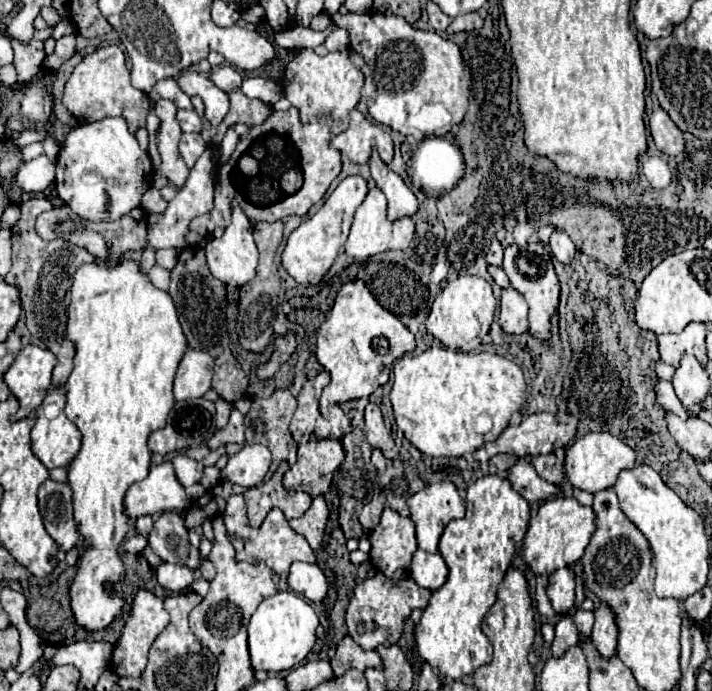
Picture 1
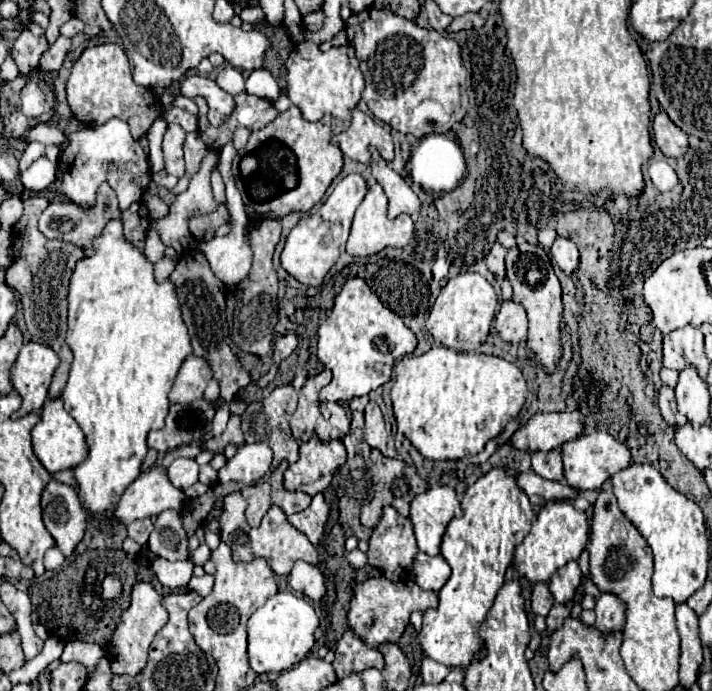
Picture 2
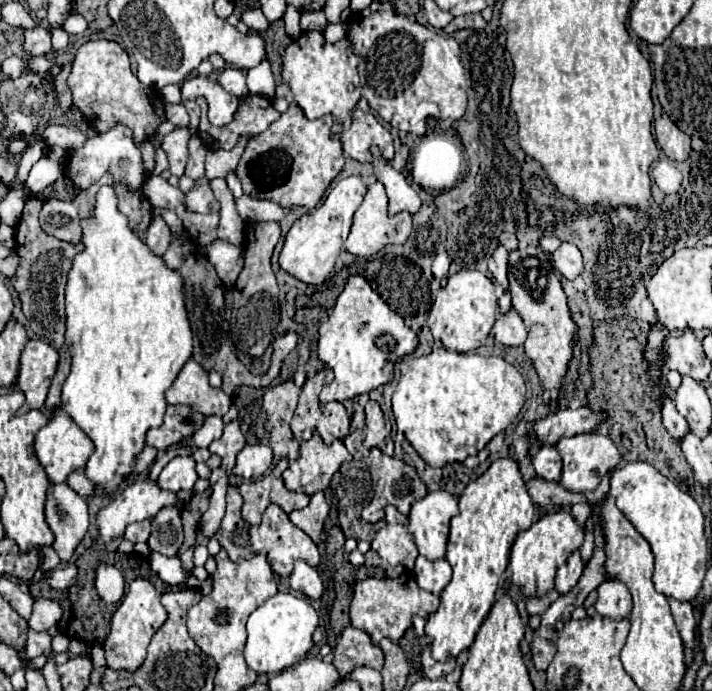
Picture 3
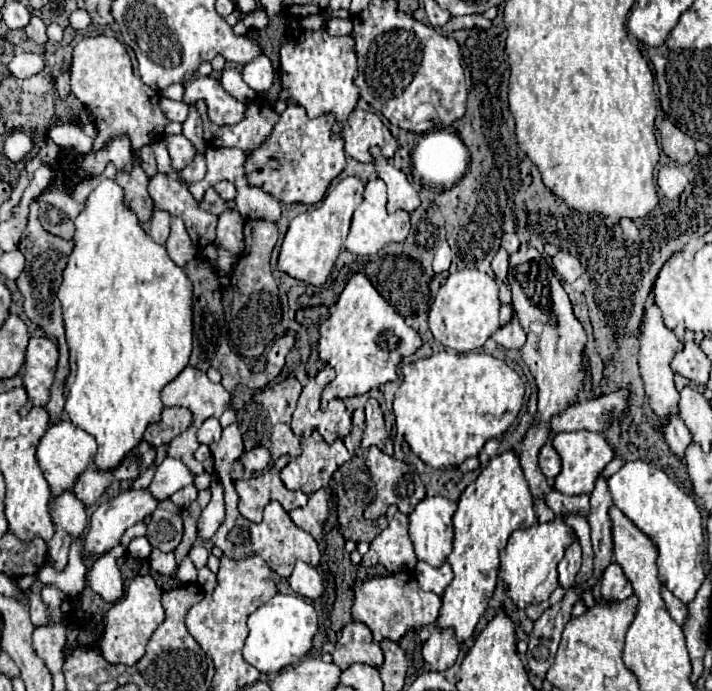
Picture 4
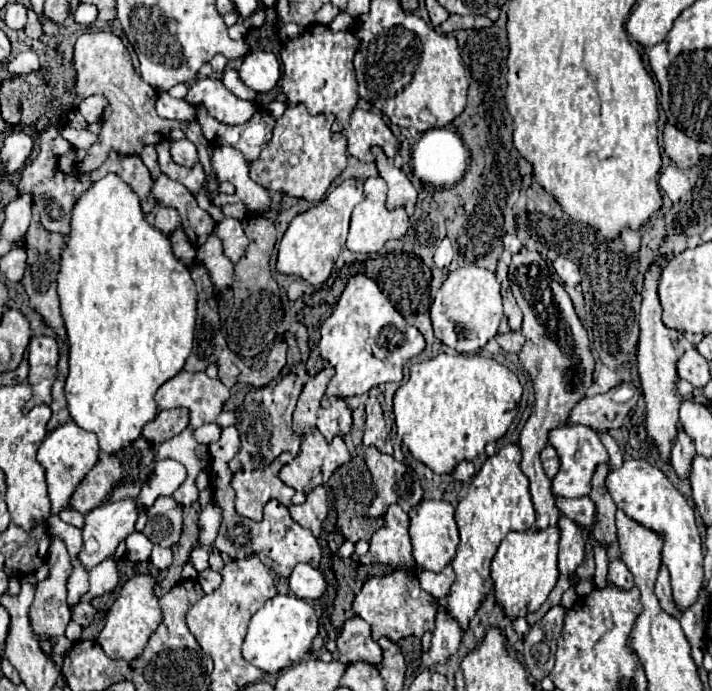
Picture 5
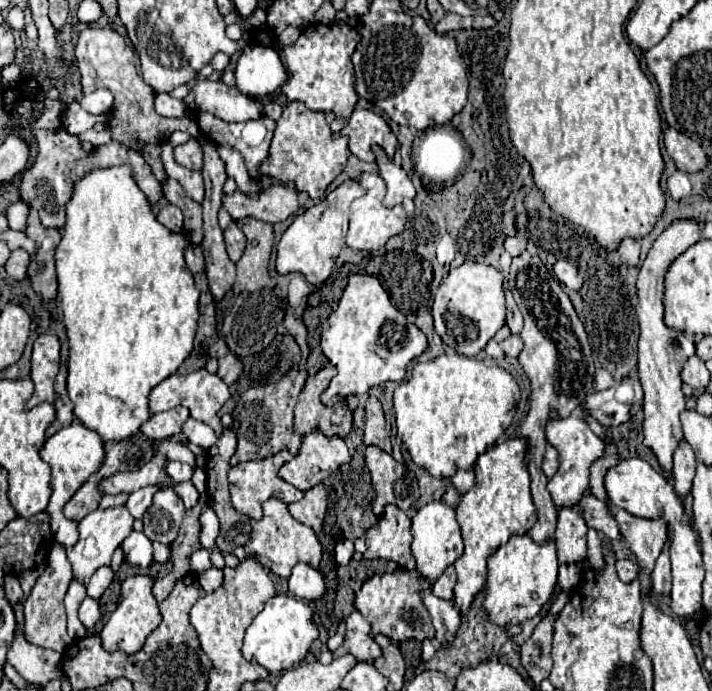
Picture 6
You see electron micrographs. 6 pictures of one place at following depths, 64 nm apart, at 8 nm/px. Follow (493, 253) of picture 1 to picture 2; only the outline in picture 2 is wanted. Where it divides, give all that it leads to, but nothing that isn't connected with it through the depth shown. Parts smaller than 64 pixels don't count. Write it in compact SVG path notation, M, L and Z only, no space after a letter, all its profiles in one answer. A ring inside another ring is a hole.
M498 242L492 246L490 254L486 256L486 266L492 274L496 276L504 276L504 256L506 256L506 248L502 248Z

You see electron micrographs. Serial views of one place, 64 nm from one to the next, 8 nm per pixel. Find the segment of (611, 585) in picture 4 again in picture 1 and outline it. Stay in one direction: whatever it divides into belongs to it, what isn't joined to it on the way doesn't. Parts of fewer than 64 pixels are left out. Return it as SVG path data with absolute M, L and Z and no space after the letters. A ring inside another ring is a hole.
M602 604L596 610L596 622L592 628L592 642L604 660L610 660L616 654L616 638L618 638L618 628L614 622L614 614L610 612L608 606Z

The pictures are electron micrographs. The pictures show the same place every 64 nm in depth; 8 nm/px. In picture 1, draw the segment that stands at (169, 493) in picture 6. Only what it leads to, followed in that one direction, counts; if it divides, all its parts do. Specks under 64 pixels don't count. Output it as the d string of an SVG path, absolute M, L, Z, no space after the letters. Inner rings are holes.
M174 512L162 514L154 522L154 528L150 530L148 542L150 542L150 548L164 562L182 564L182 566L190 568L192 572L200 570L200 566L204 562L200 550L194 548L188 540L188 530L184 526L184 520Z

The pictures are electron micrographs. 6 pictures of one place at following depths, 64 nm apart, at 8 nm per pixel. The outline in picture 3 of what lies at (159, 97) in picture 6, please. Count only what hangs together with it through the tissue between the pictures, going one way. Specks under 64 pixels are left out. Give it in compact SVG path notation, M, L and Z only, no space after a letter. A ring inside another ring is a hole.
M166 104L164 112L166 112L166 120L172 122L174 126L182 126L182 128L190 126L190 118L188 118L188 112L184 110L184 106L180 106L180 104Z

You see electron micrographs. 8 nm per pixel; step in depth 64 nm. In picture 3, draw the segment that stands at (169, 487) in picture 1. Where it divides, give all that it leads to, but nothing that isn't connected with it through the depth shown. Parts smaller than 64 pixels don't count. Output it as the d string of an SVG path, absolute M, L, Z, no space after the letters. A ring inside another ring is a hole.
M138 476L130 486L124 488L122 494L118 494L106 508L102 508L98 512L98 534L100 534L100 542L108 544L112 538L122 536L124 528L128 524L138 522L138 520L146 520L146 518L154 518L156 512L160 512L166 506L178 506L176 492L168 492L168 490L160 488L158 480L152 480L150 476Z

